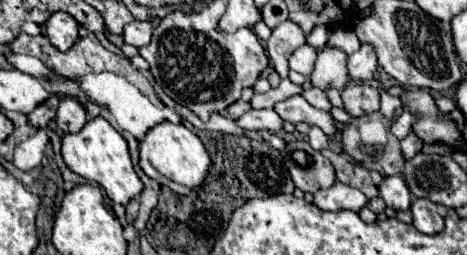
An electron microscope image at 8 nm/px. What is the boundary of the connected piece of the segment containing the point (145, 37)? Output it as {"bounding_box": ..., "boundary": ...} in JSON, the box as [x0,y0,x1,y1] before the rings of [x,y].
{"bounding_box":[123,20,153,48],"boundary":[[[135,20],[131,24],[127,24],[127,28],[123,30],[123,38],[125,38],[125,44],[133,44],[137,48],[145,46],[151,42],[151,36],[153,36],[153,24],[149,20]]]}

